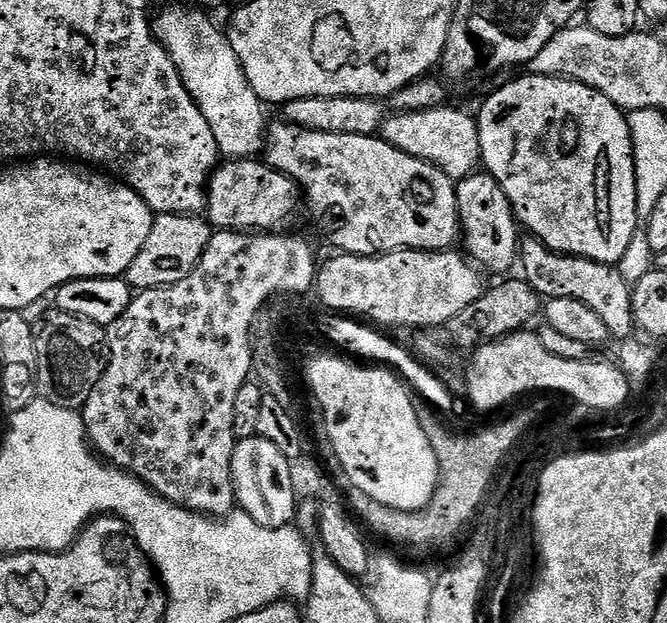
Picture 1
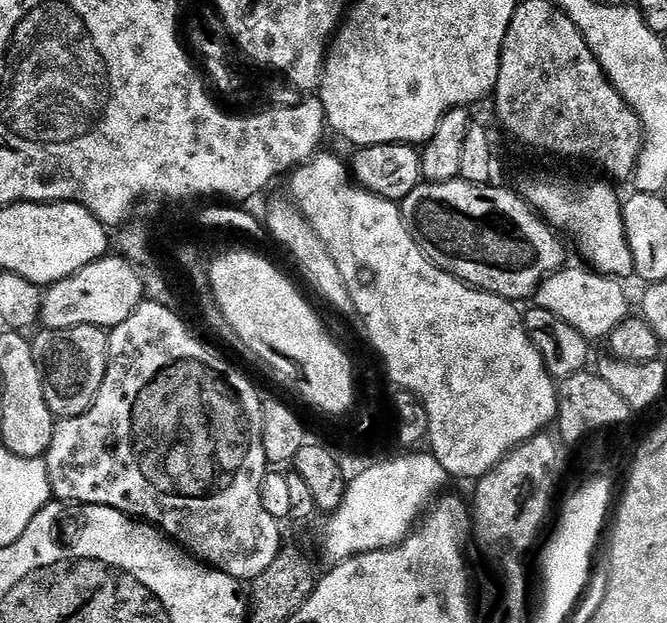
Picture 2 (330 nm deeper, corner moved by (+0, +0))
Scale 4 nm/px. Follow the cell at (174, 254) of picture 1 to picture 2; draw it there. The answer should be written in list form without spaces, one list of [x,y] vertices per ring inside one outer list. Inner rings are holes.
[[[105,254],[70,278],[51,285],[43,293],[40,320],[44,328],[69,328],[93,324],[105,330],[118,327],[145,299],[144,277],[135,264],[120,254]]]

